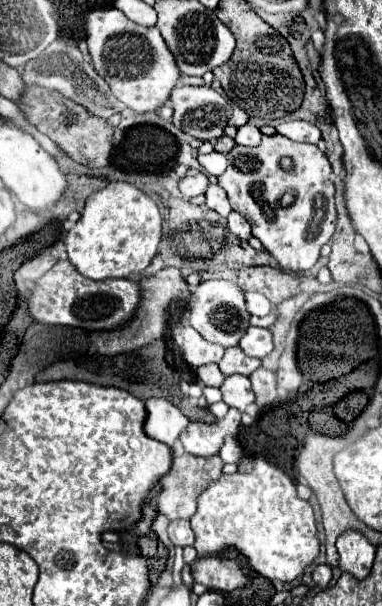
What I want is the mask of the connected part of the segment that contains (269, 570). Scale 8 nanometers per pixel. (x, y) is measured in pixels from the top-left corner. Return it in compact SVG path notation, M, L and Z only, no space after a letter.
M271 462L269 466L255 466L249 474L223 474L217 482L211 482L197 498L197 512L191 518L191 528L195 532L193 548L197 550L197 558L221 554L223 550L237 550L249 560L249 566L257 574L265 576L271 582L281 580L289 584L297 580L319 556L313 506L297 496L295 482L275 462Z

